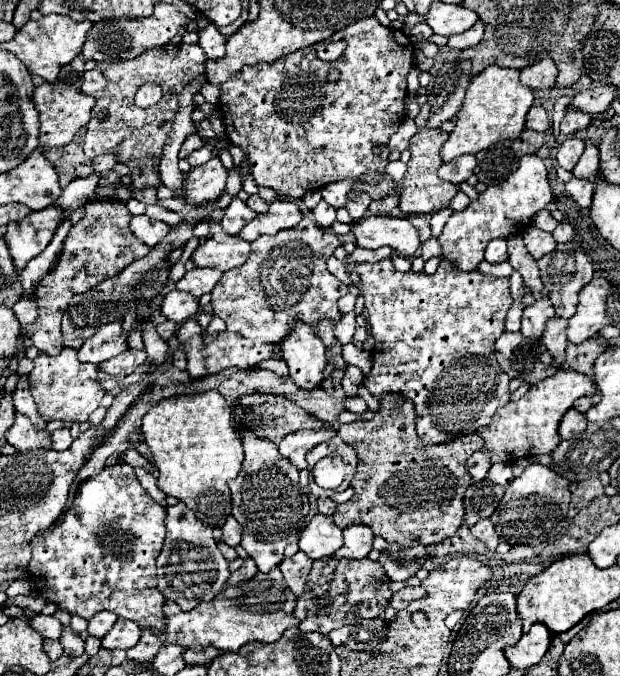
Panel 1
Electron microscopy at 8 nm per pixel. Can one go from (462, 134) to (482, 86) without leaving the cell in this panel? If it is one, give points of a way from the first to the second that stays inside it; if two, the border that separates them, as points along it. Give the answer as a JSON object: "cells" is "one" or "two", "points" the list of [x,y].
{"cells":"one","points":[[473,109]]}

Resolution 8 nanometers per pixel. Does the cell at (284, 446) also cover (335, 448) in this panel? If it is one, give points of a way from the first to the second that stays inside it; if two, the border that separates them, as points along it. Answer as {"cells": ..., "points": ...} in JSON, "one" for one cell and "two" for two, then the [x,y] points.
{"cells":"two","points":[[307,468],[307,453],[310,453],[315,447],[317,447],[317,445],[325,443],[325,441],[330,441],[334,436],[337,435]]}

